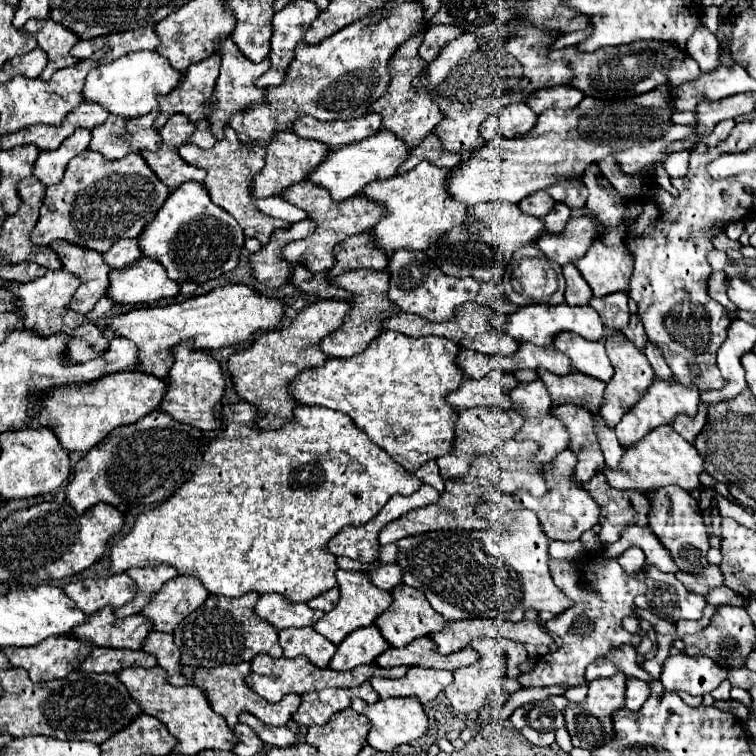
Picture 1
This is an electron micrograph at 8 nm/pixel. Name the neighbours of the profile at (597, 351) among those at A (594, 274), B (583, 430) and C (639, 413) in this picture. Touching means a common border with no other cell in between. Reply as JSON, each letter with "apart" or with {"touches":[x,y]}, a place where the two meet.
{"A":"apart","B":"apart","C":"apart"}

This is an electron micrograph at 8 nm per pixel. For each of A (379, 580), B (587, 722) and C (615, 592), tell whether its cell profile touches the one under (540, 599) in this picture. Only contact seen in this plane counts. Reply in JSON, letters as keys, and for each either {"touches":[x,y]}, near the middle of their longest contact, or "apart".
{"A":{"touches":[400,571]},"B":"apart","C":{"touches":[559,588]}}

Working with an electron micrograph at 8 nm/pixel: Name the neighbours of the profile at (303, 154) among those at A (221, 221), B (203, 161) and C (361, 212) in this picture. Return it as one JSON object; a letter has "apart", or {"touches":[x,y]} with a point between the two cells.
{"A":"apart","B":{"touches":[257,173]},"C":{"touches":[291,184]}}

